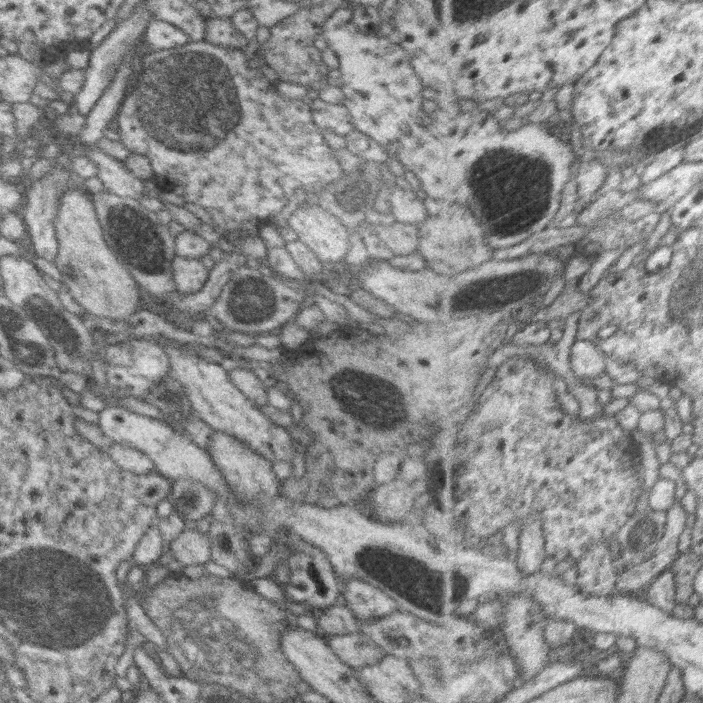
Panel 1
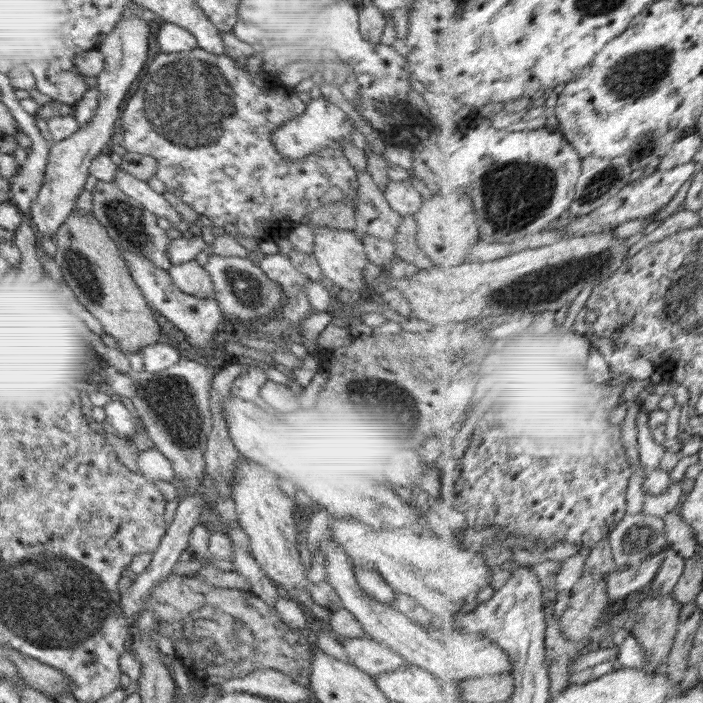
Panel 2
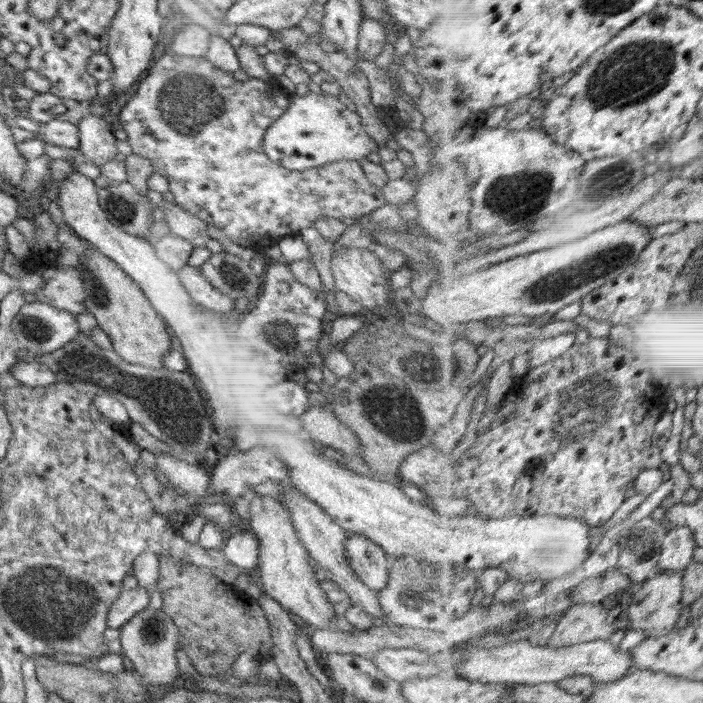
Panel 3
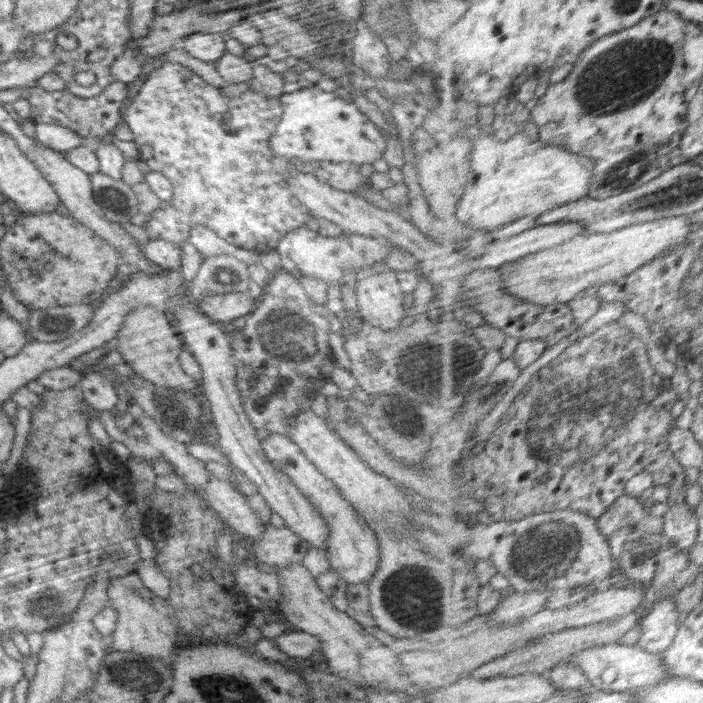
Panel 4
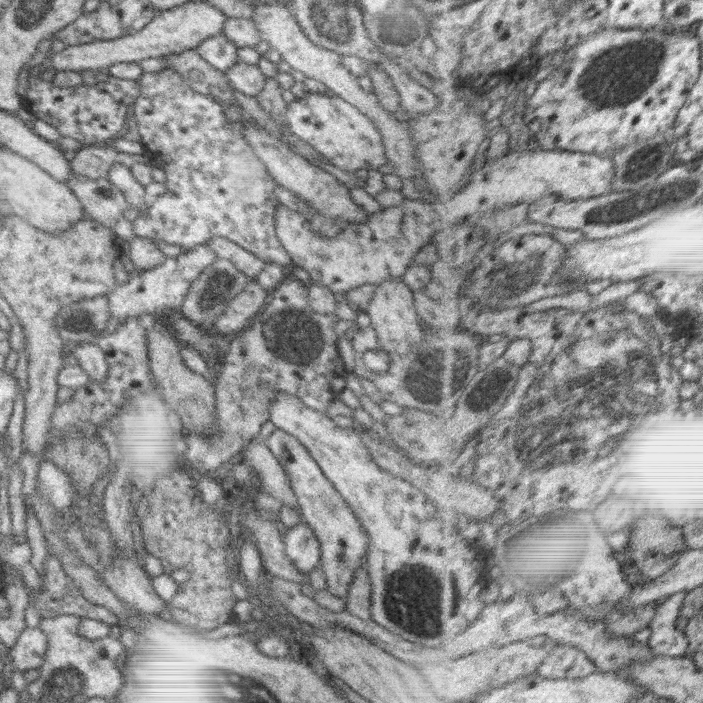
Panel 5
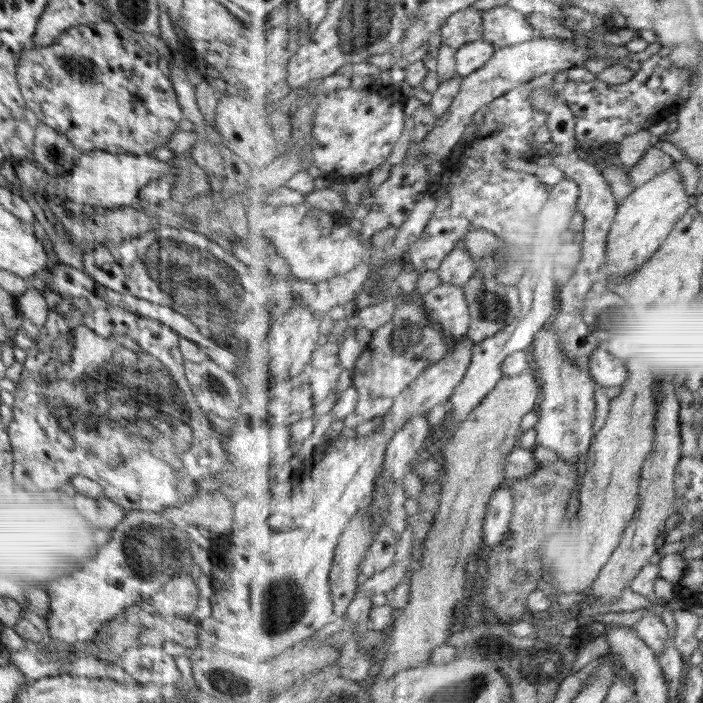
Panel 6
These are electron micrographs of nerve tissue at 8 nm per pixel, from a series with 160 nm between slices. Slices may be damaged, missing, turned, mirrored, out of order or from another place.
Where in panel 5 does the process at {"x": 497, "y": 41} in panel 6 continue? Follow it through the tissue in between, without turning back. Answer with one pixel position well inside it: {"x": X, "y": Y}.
{"x": 181, "y": 29}

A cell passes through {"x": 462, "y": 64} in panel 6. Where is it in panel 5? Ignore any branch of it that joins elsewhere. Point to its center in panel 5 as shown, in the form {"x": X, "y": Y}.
{"x": 219, "y": 52}

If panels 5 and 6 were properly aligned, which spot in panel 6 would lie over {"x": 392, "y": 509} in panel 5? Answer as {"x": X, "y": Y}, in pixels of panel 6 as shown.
{"x": 310, "y": 509}

